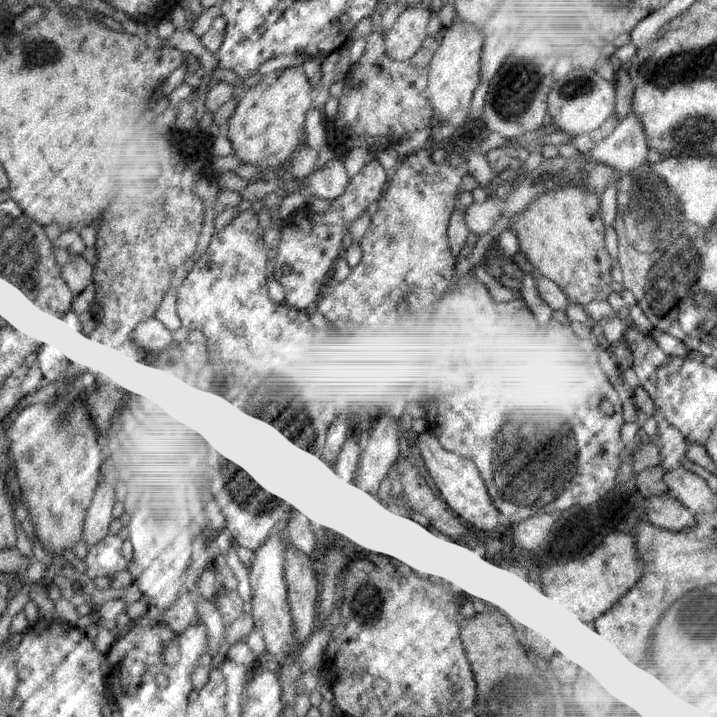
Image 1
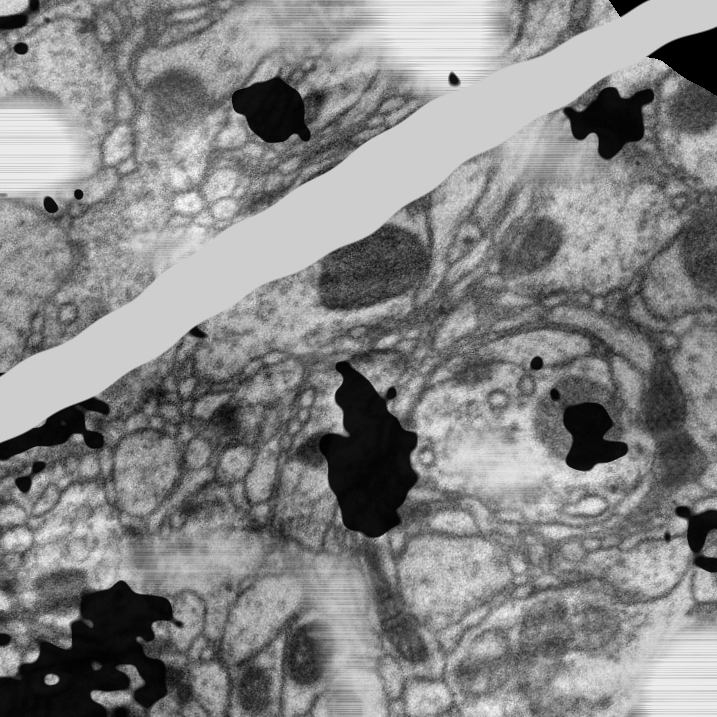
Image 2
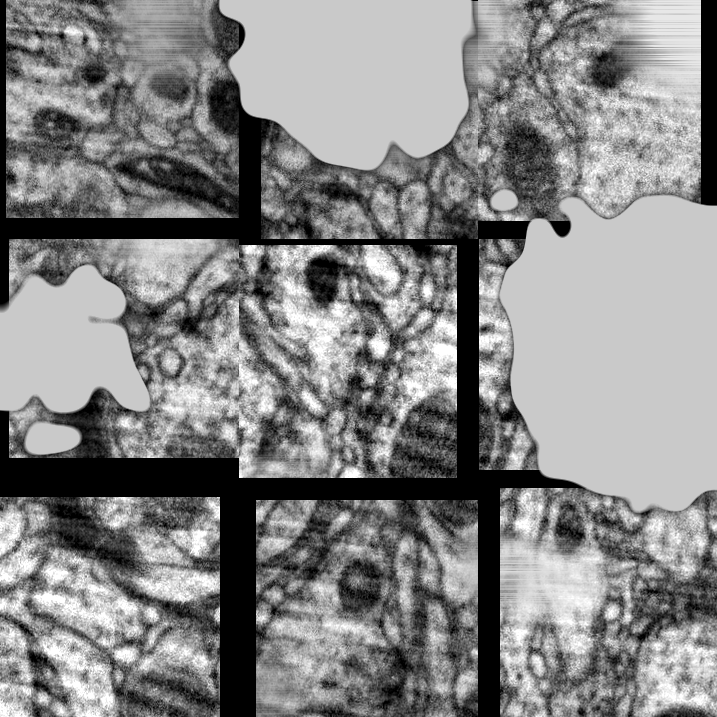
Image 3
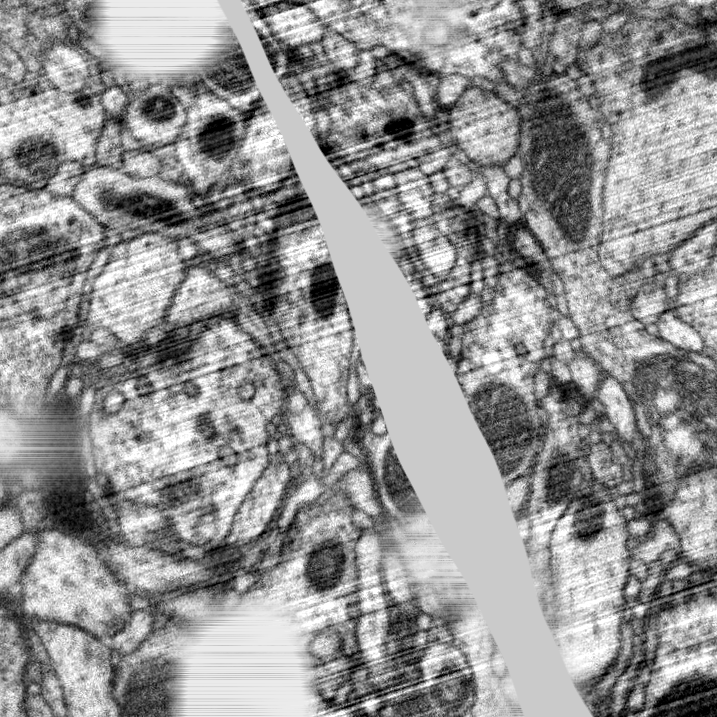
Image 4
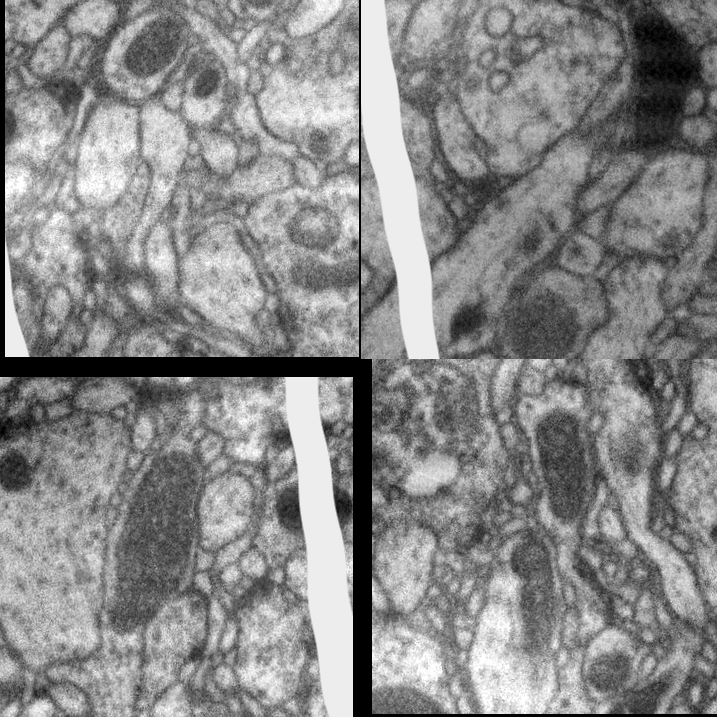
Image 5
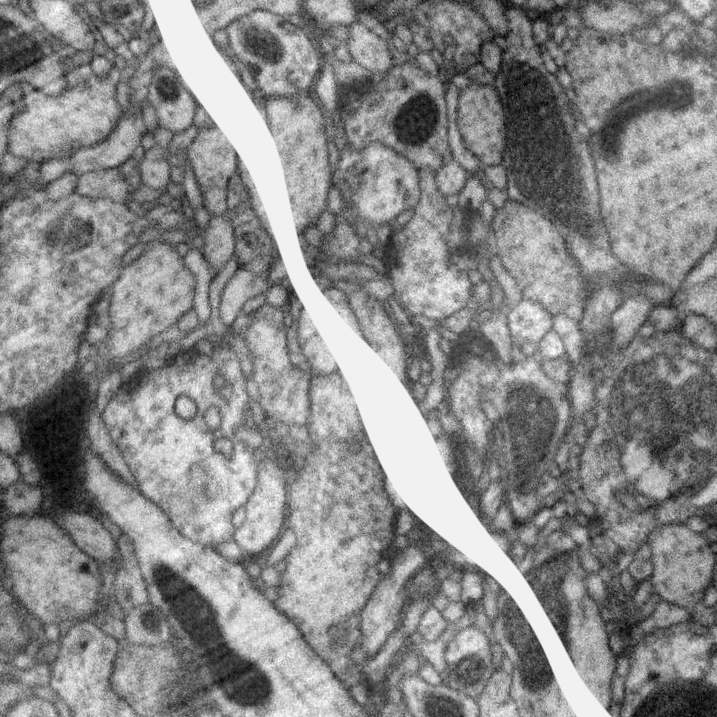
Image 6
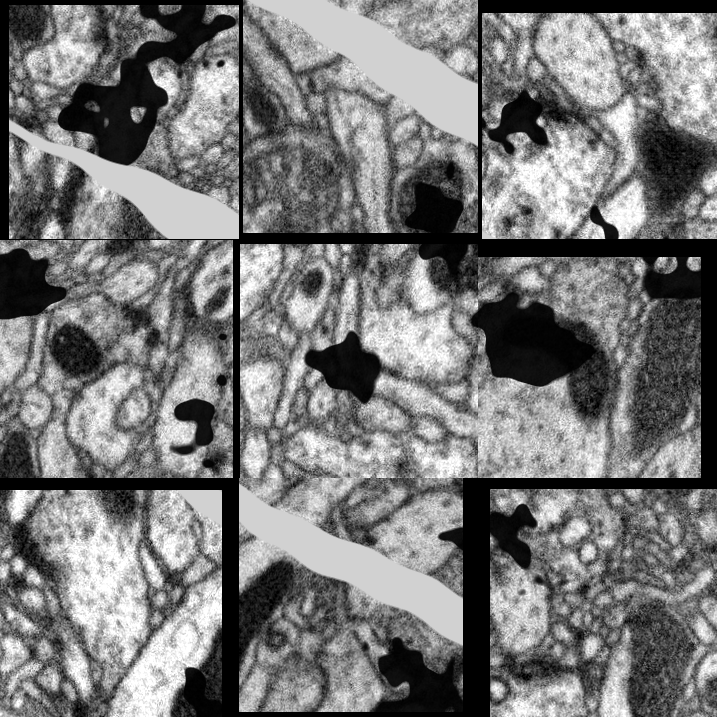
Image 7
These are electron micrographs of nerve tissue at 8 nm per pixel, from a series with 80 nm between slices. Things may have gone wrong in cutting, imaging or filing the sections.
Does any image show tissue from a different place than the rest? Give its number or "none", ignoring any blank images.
none

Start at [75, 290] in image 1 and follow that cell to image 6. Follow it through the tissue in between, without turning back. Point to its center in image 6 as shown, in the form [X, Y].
[626, 321]

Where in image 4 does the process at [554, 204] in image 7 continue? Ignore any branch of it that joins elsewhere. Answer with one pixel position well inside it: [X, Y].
[153, 450]

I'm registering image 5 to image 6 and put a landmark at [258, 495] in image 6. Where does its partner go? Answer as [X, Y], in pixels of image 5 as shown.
[459, 124]

